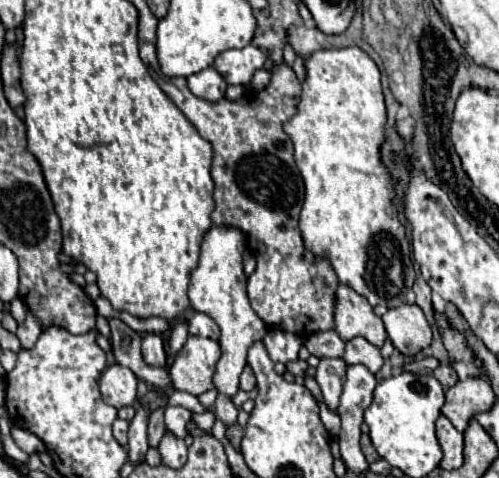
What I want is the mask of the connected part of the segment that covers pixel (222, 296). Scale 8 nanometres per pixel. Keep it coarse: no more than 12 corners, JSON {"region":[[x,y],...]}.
{"region":[[212,227],[188,287],[222,331],[214,415],[236,421],[246,353],[268,333],[246,297],[246,241]]}

